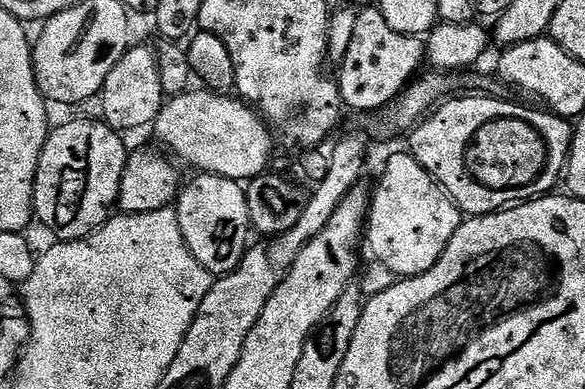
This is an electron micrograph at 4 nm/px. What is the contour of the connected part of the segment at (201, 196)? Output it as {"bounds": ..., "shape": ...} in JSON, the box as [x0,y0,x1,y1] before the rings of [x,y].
{"bounds":[174,174,253,277],"shape":[[[199,174],[192,184],[184,183],[174,205],[181,234],[197,262],[212,277],[232,272],[253,240],[249,202],[244,185],[224,176]]]}

